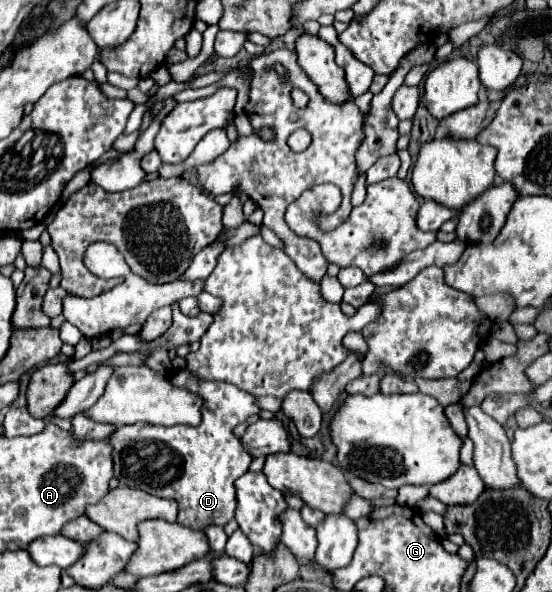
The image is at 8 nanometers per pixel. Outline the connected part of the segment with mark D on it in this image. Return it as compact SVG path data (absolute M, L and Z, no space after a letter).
M172 371L170 381L176 387L184 387L190 391L196 391L204 399L202 407L202 423L198 427L190 425L146 425L146 423L134 423L134 425L120 425L108 441L114 447L114 477L120 481L120 485L128 485L134 489L142 489L150 495L158 495L164 499L178 501L178 523L184 527L190 527L194 531L206 531L210 525L224 527L228 521L234 519L236 509L236 489L234 481L242 477L248 471L248 465L252 457L242 449L240 441L234 437L232 429L238 423L244 423L246 417L260 413L260 407L256 405L256 397L248 395L246 391L240 391L238 387L232 387L230 383L206 383L198 381L196 377L188 375L188 371Z

